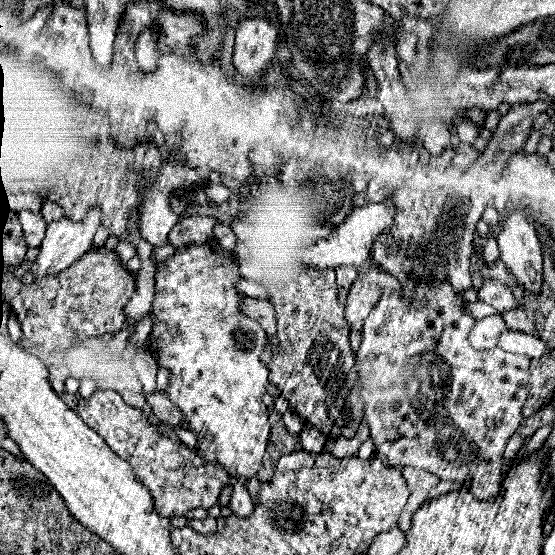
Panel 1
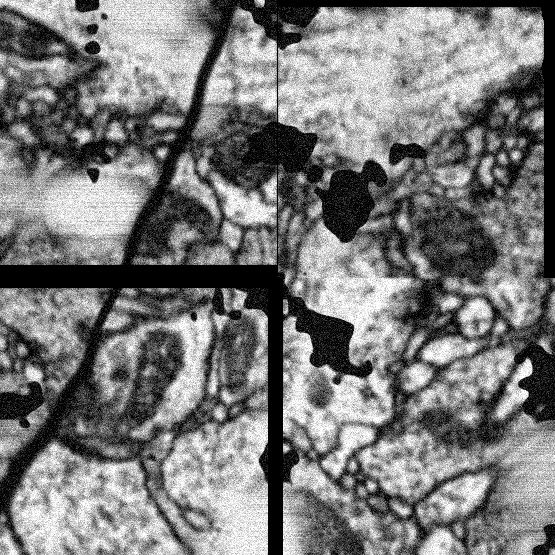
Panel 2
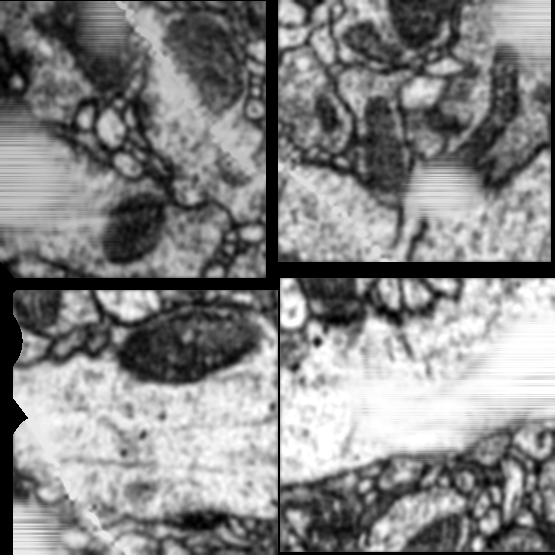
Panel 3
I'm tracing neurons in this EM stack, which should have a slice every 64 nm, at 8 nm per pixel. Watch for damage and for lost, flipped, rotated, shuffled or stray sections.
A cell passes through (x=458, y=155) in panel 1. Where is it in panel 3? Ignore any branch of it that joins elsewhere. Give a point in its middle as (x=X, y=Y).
(x=466, y=479)

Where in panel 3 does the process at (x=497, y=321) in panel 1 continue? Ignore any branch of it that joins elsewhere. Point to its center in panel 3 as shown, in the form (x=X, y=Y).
(x=423, y=93)

